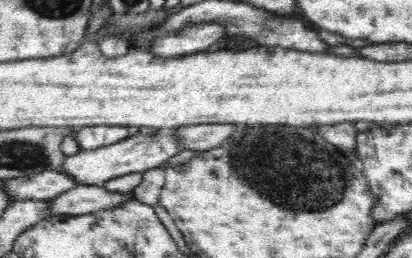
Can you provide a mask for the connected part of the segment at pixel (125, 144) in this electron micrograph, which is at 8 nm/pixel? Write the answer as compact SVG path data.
M178 129L156 130L154 135L142 135L135 132L133 136L116 143L108 145L96 151L80 151L74 157L66 157L66 163L62 170L80 184L105 187L108 180L132 173L145 173L148 170L162 168L172 157L184 151L184 144L178 136Z

